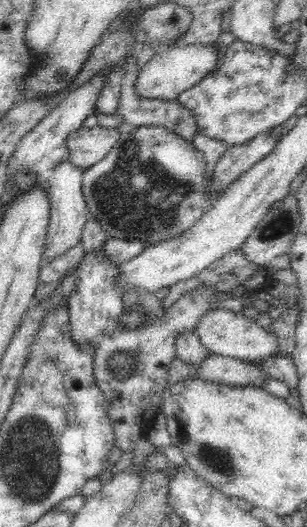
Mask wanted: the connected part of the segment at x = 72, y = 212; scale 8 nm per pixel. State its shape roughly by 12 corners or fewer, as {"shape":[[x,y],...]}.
{"shape":[[61,161],[49,177],[44,261],[80,243],[90,216],[84,169]]}

